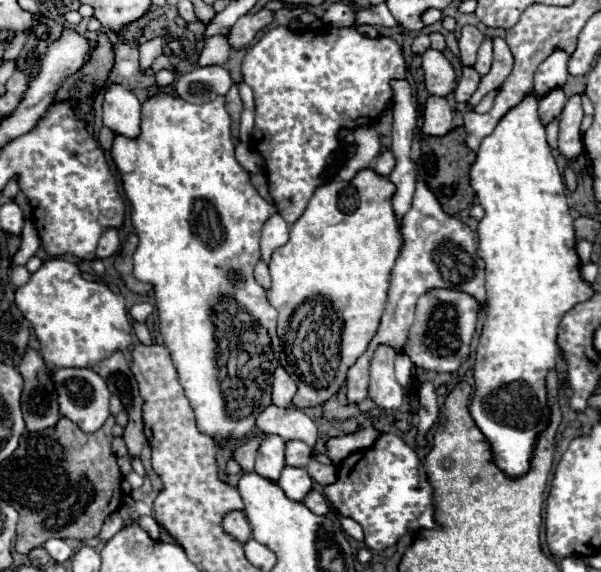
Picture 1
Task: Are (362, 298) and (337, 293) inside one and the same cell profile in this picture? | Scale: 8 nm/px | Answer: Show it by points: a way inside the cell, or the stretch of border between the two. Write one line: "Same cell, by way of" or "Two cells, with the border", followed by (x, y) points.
Same cell, by way of (355, 290)

